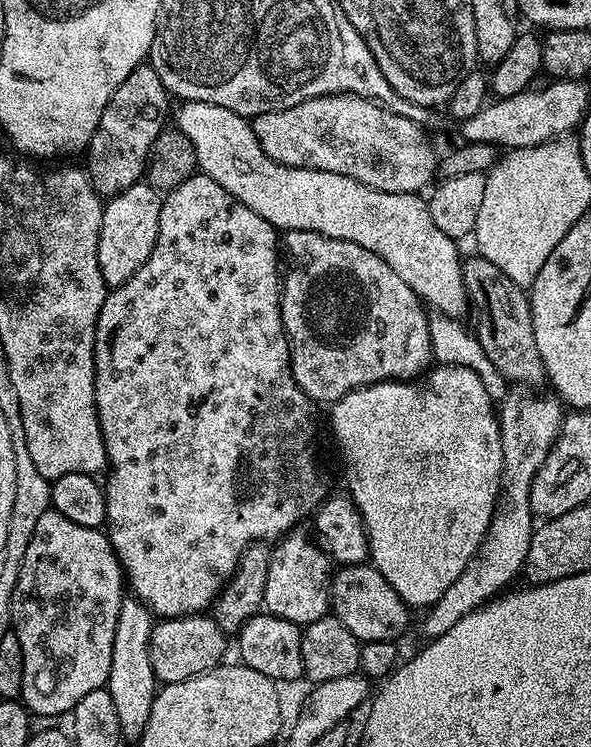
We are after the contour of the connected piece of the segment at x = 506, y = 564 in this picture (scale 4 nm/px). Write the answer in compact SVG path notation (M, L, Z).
M512 386L505 391L503 400L499 401L498 419L504 467L500 475L499 499L496 501L488 533L484 535L476 557L466 562L466 570L454 578L454 586L450 586L450 590L446 590L446 594L442 594L442 598L438 598L438 602L427 609L428 617L424 620L424 628L429 632L429 637L446 634L454 622L462 622L466 614L496 599L511 585L508 583L515 576L519 577L523 573L534 531L534 513L528 500L530 490L538 470L546 462L556 437L560 434L560 423L565 418L565 413L560 412L561 401L555 395L539 396L540 394L527 386Z

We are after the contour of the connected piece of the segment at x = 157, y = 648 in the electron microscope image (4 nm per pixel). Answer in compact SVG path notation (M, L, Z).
M211 615L174 616L153 623L150 634L150 666L154 666L154 674L161 685L186 682L195 676L201 676L212 668L220 667L225 659L224 651L228 648L229 637L220 629L218 622Z

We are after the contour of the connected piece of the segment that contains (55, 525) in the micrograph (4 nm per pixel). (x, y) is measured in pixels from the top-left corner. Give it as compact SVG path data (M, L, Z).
M49 510L38 518L12 591L10 617L11 631L16 633L22 646L22 690L19 699L31 715L63 717L63 712L64 715L71 713L78 702L90 694L90 690L107 685L110 654L114 650L114 626L118 626L118 610L125 588L120 559L100 528L80 526L55 510Z

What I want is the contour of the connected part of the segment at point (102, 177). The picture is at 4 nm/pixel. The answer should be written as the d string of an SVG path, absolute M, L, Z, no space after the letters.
M148 62L135 68L130 78L126 78L126 82L122 82L122 86L114 90L106 110L102 110L98 130L94 130L86 149L86 171L100 197L117 196L130 185L141 183L155 140L160 132L165 131L164 119L167 116L169 119L170 116L168 100L170 101L170 94L162 86L162 78L158 78Z

